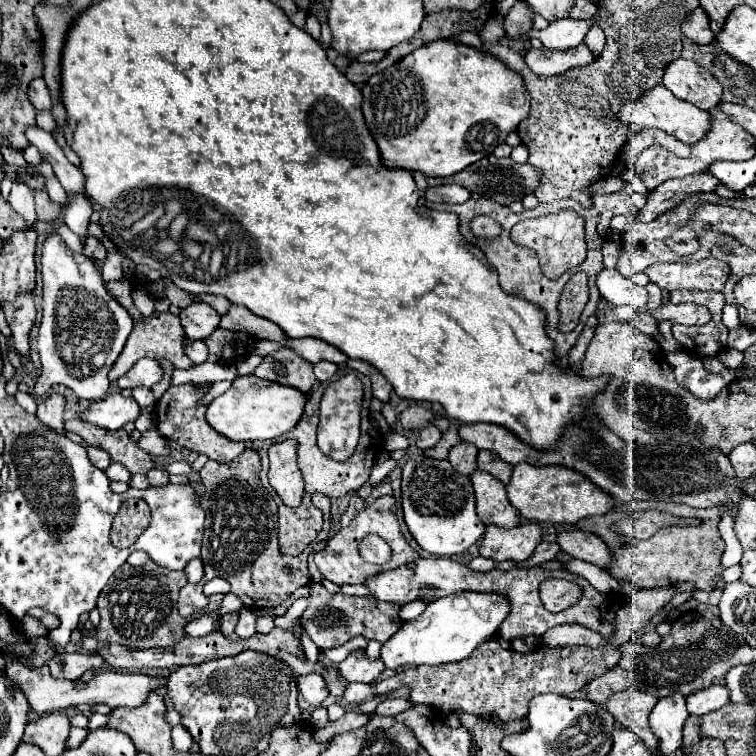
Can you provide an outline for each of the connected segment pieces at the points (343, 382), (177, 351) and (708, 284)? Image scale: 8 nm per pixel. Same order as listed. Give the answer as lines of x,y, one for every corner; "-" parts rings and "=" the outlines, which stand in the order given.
345,375
337,381
329,383
323,393
321,407
319,407
319,429
317,429
317,443
319,449
333,457
335,461
349,459
355,451
360,437
361,401
363,401
363,385
357,375
=
171,311
155,313
151,317
145,317
143,321
135,321
135,327
133,327
133,331
131,331
131,335
129,335
129,339
127,339
127,343
125,343
121,355
119,355
119,359
113,363
113,367
111,367
111,371
107,375
109,381
111,383
117,381
117,377
127,373
135,365
135,361
139,361
141,357
153,357
153,359
165,357
175,367
189,369
193,363
187,359
187,355
183,355
183,339
185,339
185,331
183,331
183,327
179,323
179,317
173,315
=
701,259
685,263
659,263
651,265
647,277
661,289
697,289
697,291
723,291
731,269
721,259

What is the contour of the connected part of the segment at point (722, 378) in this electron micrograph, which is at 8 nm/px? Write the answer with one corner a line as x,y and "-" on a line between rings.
673,351
667,353
667,361
673,367
675,379
679,385
689,389
699,399
713,399
723,387
727,387
737,375
741,375
741,369
723,369
721,373
709,373
701,357
691,355
687,351

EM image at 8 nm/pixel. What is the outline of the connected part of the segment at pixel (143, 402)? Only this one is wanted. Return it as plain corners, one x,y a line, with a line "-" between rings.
145,387
133,389
133,399
139,403
139,407
149,407
149,405
153,405
153,395
151,395
151,391
145,389

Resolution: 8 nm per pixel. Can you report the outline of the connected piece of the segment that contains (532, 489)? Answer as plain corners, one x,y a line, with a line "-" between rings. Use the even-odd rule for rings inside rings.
519,463
513,467
511,481
507,483
507,499
511,505
525,517
527,521
537,523
577,523
589,515
603,515
615,507
615,501
605,491
599,491
585,475
561,467
561,465
545,465
533,467
527,463

